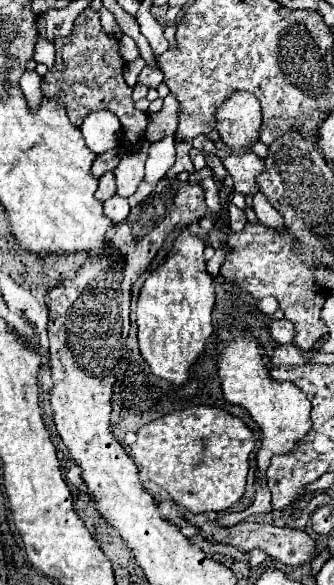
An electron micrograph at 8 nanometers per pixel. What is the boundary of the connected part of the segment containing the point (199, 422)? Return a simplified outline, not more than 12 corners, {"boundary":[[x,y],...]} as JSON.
{"boundary":[[212,406],[142,426],[130,456],[192,514],[244,496],[258,434]]}

